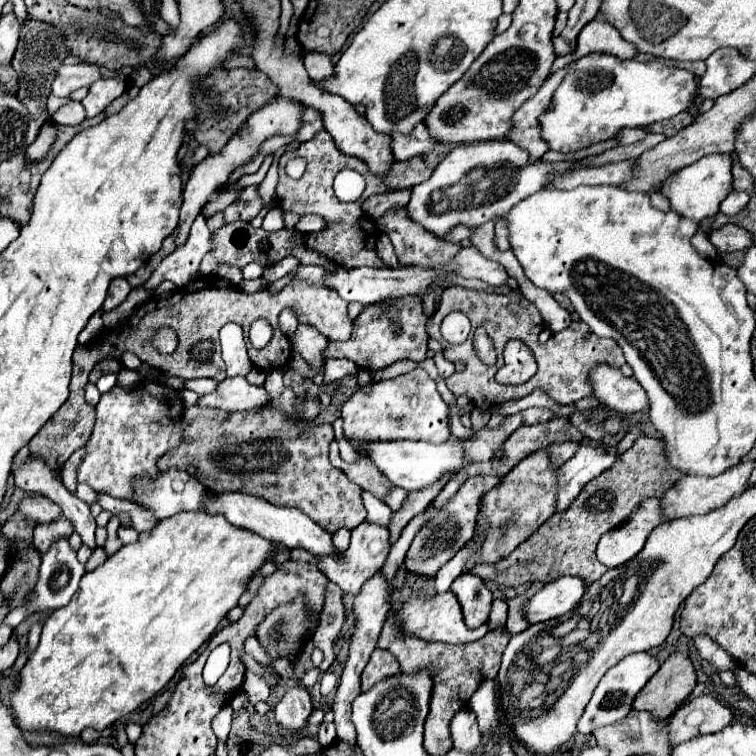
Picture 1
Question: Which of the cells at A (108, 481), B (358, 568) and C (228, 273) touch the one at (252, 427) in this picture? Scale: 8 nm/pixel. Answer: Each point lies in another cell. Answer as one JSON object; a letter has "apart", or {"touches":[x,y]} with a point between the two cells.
{"A":{"touches":[176,447]},"B":{"touches":[358,523]},"C":"apart"}

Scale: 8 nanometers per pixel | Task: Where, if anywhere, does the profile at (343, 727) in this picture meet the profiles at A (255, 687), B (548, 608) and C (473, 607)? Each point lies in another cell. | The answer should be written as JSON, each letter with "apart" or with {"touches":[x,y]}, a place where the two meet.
{"A":"apart","B":"apart","C":"apart"}

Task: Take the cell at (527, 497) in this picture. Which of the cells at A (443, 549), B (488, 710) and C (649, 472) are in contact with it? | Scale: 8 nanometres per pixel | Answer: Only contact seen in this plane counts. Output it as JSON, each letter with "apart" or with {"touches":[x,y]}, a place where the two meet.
{"A":{"touches":[492,487]},"B":"apart","C":{"touches":[537,528]}}

